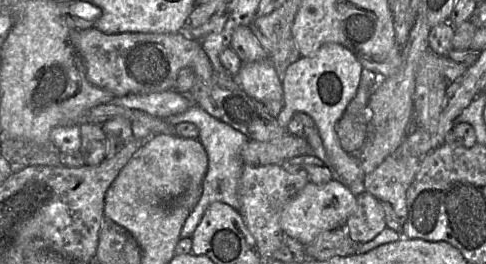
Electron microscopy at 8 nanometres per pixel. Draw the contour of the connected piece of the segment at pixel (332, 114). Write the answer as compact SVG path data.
M325 43L322 46L320 46L320 48L317 49L311 56L308 56L308 57L301 57L300 56L300 58L298 60L291 63L287 67L284 78L281 81L282 88L283 88L283 100L282 100L282 109L281 109L281 111L280 111L280 113L277 117L277 121L278 121L279 125L281 127L285 128L285 129L287 129L288 123L294 117L294 114L297 113L297 112L305 112L306 114L308 114L309 116L312 117L312 119L315 122L315 127L319 131L319 134L320 134L320 137L322 139L323 146L324 146L324 149L325 149L325 152L326 152L326 155L327 155L327 159L328 159L328 161L330 163L330 167L333 171L333 179L334 179L334 174L336 173L340 179L335 179L335 180L343 183L355 196L357 196L359 193L364 191L364 176L365 176L365 174L364 174L364 172L361 168L358 155L348 153L348 152L346 152L342 149L340 142L339 142L339 139L338 139L338 135L337 135L336 130L335 130L335 126L336 126L336 123L338 122L338 120L344 114L344 112L345 112L347 106L349 105L349 103L356 96L358 88L359 88L359 84L361 82L363 70L364 70L364 68L362 67L360 62L357 60L355 55L349 49L347 49L346 47L339 45L339 44L336 44L336 43Z

